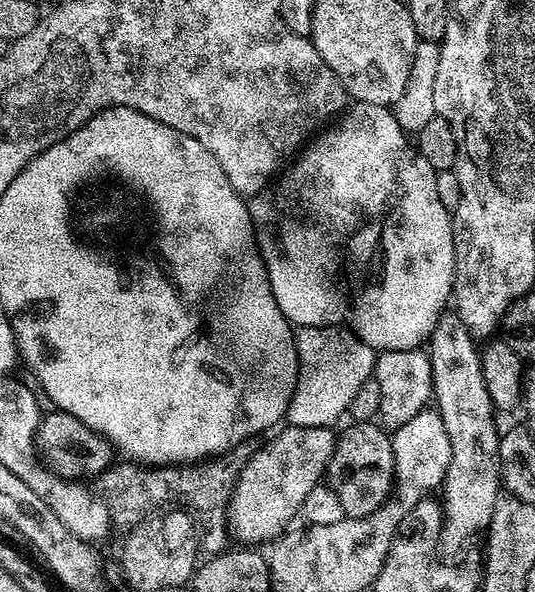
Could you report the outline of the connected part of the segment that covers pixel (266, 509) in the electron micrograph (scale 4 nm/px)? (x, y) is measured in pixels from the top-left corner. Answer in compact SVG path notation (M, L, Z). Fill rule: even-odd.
M285 426L276 433L278 436L270 444L265 444L262 448L258 447L254 451L247 466L243 466L237 484L233 487L233 496L229 500L227 532L232 539L234 536L241 543L238 545L261 546L257 544L265 543L268 545L270 542L276 541L292 525L289 523L293 519L295 521L298 519L303 506L303 498L307 498L307 494L311 494L311 490L315 490L315 486L322 483L323 477L326 475L327 465L330 457L333 456L335 443L334 433L331 433L329 428Z

